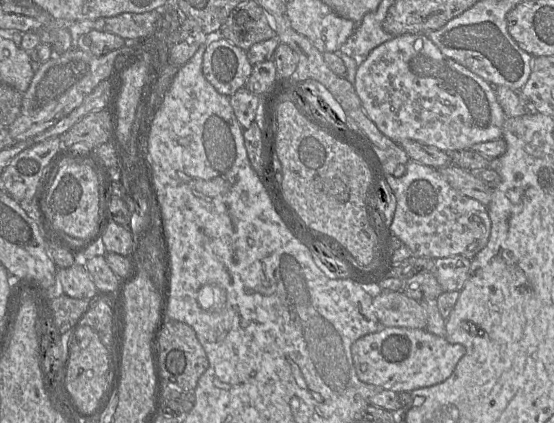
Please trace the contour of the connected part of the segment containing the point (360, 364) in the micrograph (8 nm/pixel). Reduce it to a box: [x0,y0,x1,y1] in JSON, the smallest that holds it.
[351,327,465,392]

